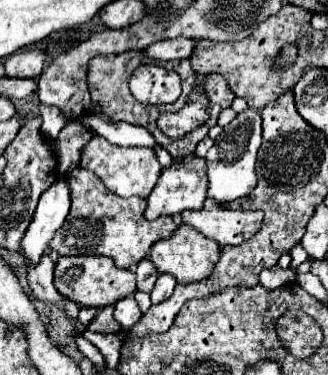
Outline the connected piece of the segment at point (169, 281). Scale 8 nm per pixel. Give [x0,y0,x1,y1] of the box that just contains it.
[150,275,176,303]

